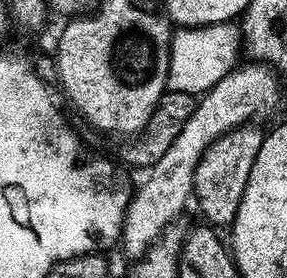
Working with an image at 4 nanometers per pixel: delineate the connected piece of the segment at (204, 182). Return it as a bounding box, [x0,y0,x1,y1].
[193,124,265,227]

